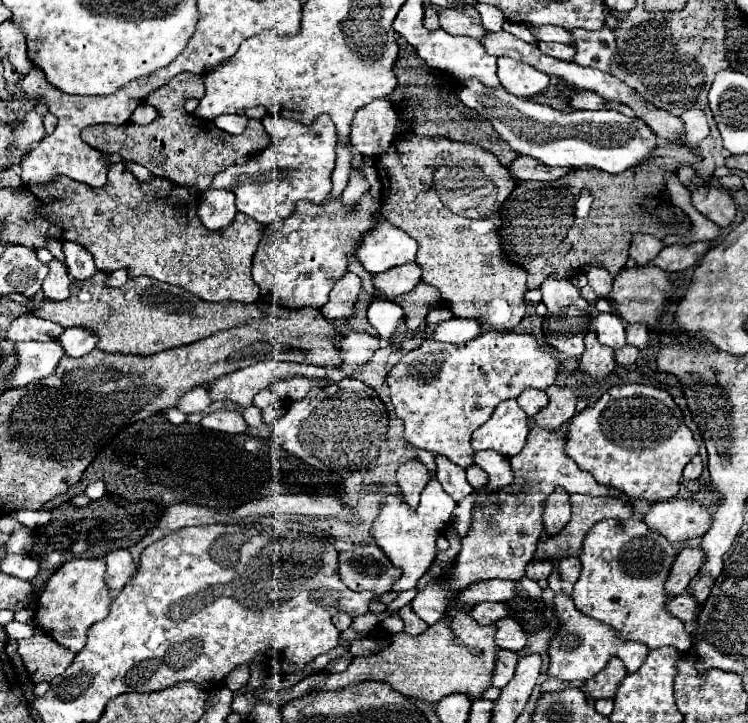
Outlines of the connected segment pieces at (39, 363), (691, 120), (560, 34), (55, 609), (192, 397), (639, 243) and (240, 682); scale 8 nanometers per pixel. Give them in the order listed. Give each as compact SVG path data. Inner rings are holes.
M58 340L50 342L24 342L16 344L18 366L8 380L8 388L26 386L34 380L50 376L64 356L64 348Z
M688 110L684 112L684 116L680 116L684 122L684 134L682 134L682 144L688 148L698 146L710 132L706 116L702 110Z
M524 24L538 42L564 42L564 44L572 44L572 34L564 28L552 28L552 26L532 26L532 24Z
M70 560L60 570L56 570L46 590L38 600L36 622L38 626L52 636L58 644L72 652L80 652L86 644L86 630L108 616L110 610L110 588L104 580L106 574L106 560Z
M192 388L186 396L178 400L178 410L186 414L204 414L212 406L212 398L204 388Z
M634 234L630 240L630 258L636 260L638 266L650 264L662 250L662 242L650 234Z
M242 664L242 666L236 666L228 676L226 676L226 686L232 690L232 692L238 692L246 682L248 682L248 678L250 678L250 668L246 666L246 664Z

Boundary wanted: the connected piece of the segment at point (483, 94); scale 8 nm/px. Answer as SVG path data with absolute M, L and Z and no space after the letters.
M468 78L460 82L460 90L456 92L460 102L472 110L476 110L482 118L490 120L496 132L518 152L530 158L540 160L548 166L566 166L566 168L596 168L610 174L620 174L626 168L634 168L638 162L650 156L652 148L656 148L656 134L636 118L628 118L618 110L576 110L576 112L558 112L550 106L538 102L526 102L524 98L516 98L508 94L502 86L490 88L484 86L476 78Z

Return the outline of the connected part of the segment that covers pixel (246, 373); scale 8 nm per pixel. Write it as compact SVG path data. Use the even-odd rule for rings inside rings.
M260 362L242 370L236 370L232 374L226 374L212 382L210 394L214 400L234 400L240 406L250 406L254 394L258 394L262 388L270 386L276 378L286 378L292 374L304 374L310 378L326 378L324 368L316 366L300 366L290 362Z

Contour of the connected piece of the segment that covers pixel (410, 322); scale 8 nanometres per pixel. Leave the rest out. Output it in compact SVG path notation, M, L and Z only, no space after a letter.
M418 282L408 294L402 294L402 296L396 296L396 298L386 298L386 296L382 296L382 292L376 292L376 298L392 300L398 306L402 306L406 326L412 332L426 326L426 316L428 316L430 310L434 310L438 306L444 306L440 290L432 288L426 282Z

